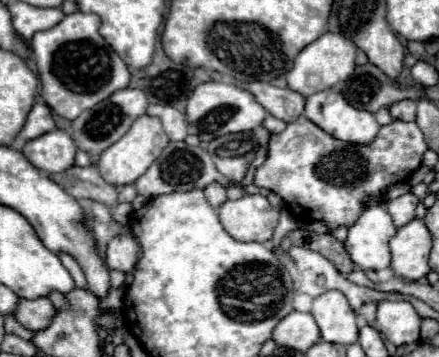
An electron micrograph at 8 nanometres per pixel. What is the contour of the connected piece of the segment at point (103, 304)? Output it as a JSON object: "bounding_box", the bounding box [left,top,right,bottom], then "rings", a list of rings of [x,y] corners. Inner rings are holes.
{"bounding_box":[100,288,124,310],"rings":[[[112,288],[110,294],[108,294],[104,300],[100,300],[100,308],[102,308],[102,310],[106,310],[106,308],[114,308],[114,310],[122,308],[122,296],[124,296],[122,290]]]}

